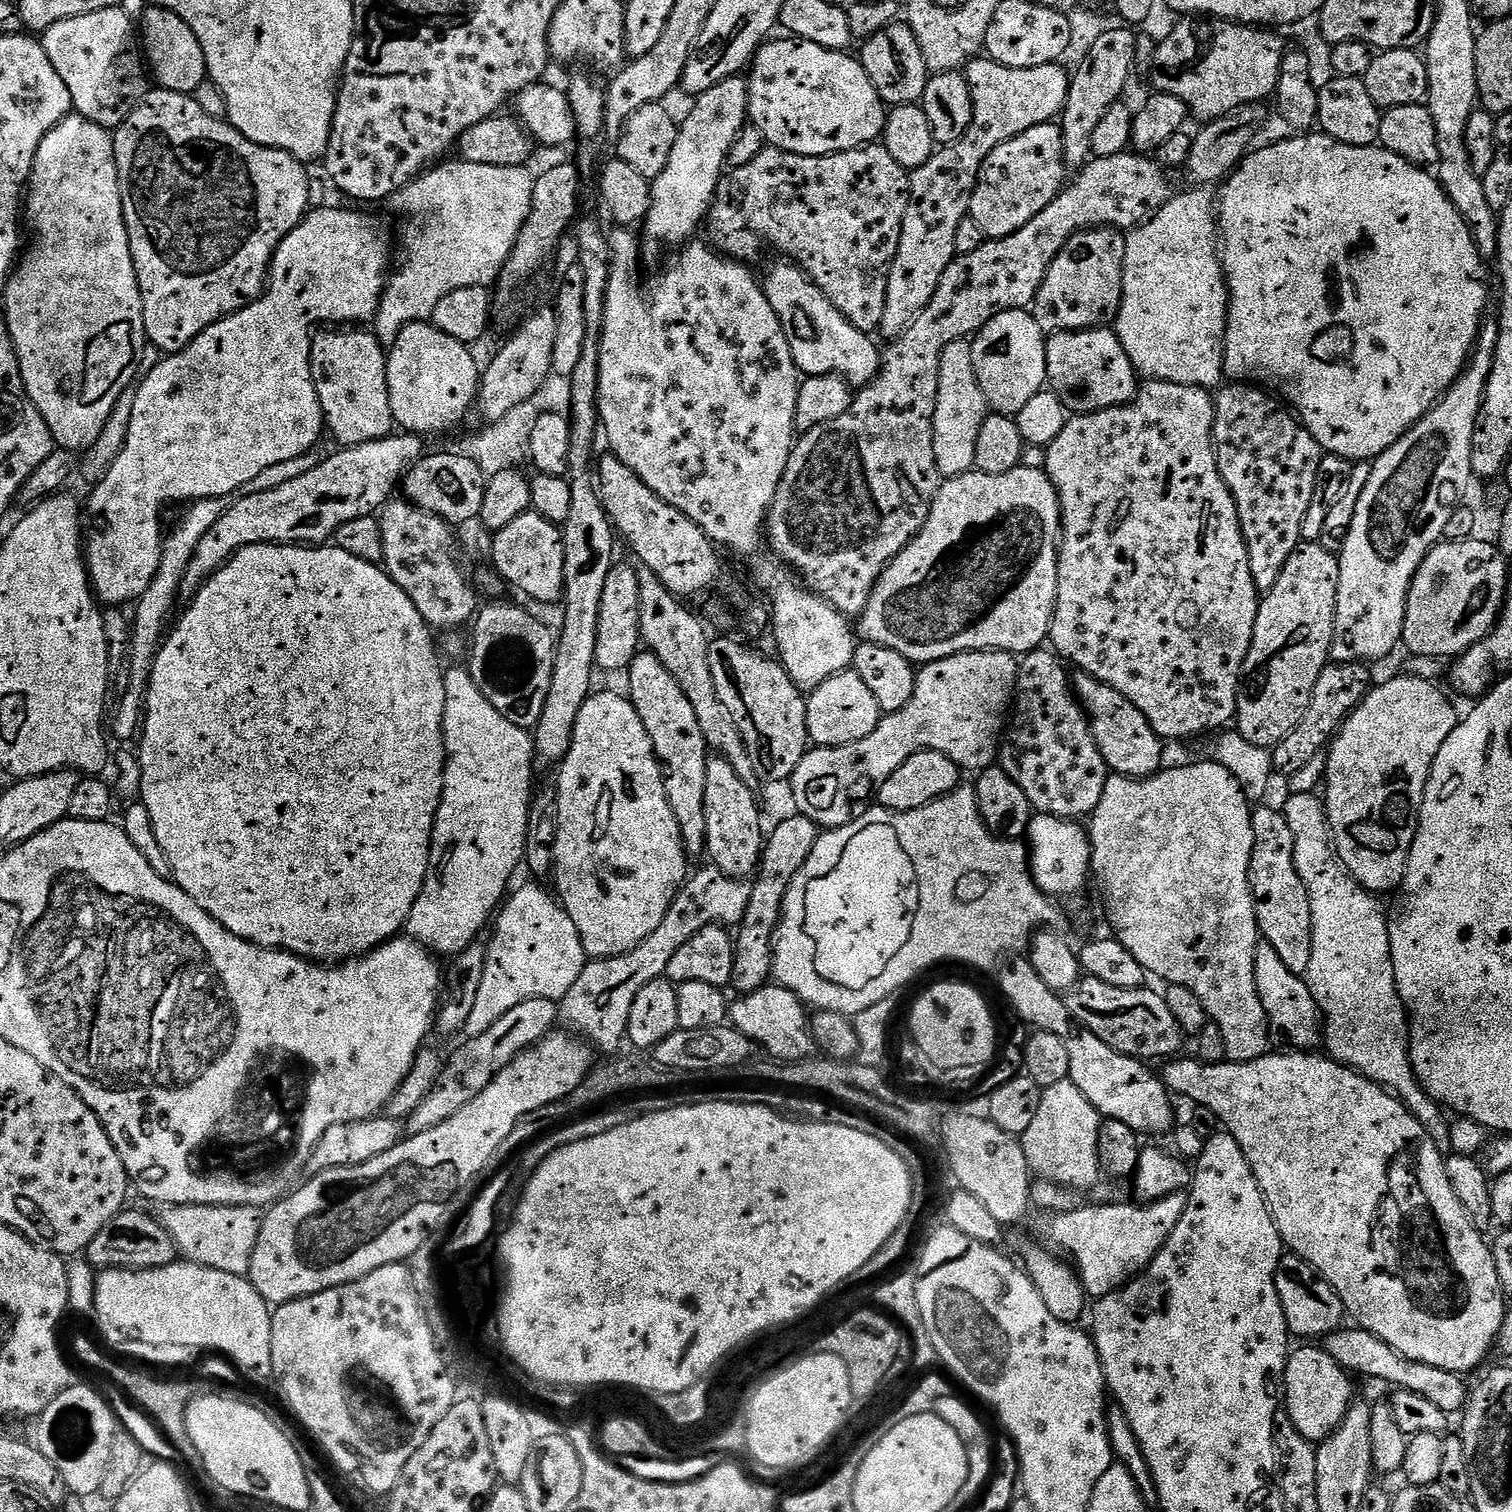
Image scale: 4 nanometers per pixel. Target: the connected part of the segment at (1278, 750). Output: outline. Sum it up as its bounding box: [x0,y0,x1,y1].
[1271,663,1373,778]

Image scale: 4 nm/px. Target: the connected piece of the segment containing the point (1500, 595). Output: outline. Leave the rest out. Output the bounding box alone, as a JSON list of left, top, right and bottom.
[1403,538,1510,658]

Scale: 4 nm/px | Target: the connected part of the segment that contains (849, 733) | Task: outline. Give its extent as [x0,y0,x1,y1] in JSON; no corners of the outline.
[806,671,881,748]

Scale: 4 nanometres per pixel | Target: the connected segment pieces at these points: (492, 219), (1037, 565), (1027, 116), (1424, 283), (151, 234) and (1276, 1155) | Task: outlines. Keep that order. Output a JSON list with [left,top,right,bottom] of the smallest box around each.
[[374,159,534,346],[858,468,1060,666],[878,58,1070,341],[1218,130,1488,462],[112,87,312,354],[1162,1050,1506,1374]]

